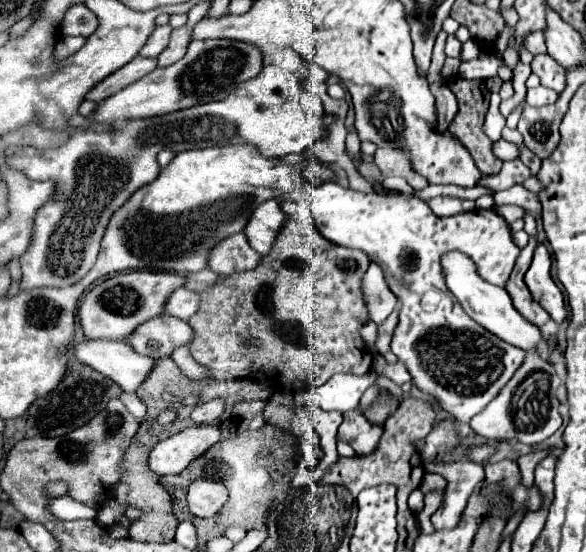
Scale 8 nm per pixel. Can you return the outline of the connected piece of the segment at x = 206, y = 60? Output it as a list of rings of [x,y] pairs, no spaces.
[[[192,40],[182,60],[166,68],[156,68],[142,80],[126,86],[114,96],[98,104],[96,112],[88,116],[94,122],[110,124],[122,118],[150,118],[158,114],[170,114],[196,104],[224,100],[228,90],[238,88],[248,78],[254,78],[262,70],[262,54],[254,44],[236,40]]]

